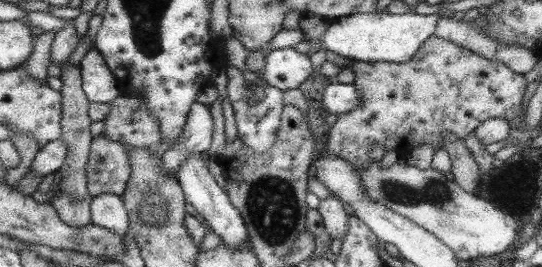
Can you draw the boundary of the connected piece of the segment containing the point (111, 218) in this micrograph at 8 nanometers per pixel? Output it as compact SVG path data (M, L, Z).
M112 193L94 196L91 202L91 222L115 233L129 232L129 220L123 200Z

